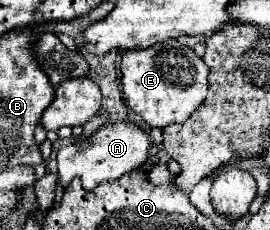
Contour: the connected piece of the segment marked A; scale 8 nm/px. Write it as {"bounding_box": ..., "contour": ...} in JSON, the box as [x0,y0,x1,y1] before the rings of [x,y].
{"bounding_box":[56,122,162,190],"contour":[[[114,122],[110,126],[100,128],[94,136],[88,138],[78,138],[78,142],[62,146],[56,154],[58,160],[58,180],[66,188],[76,176],[80,176],[82,186],[86,190],[92,190],[100,182],[106,180],[118,180],[126,172],[132,172],[134,168],[142,166],[148,160],[148,150],[152,146],[162,144],[162,130],[150,130],[144,132],[138,124],[134,122]]]}

